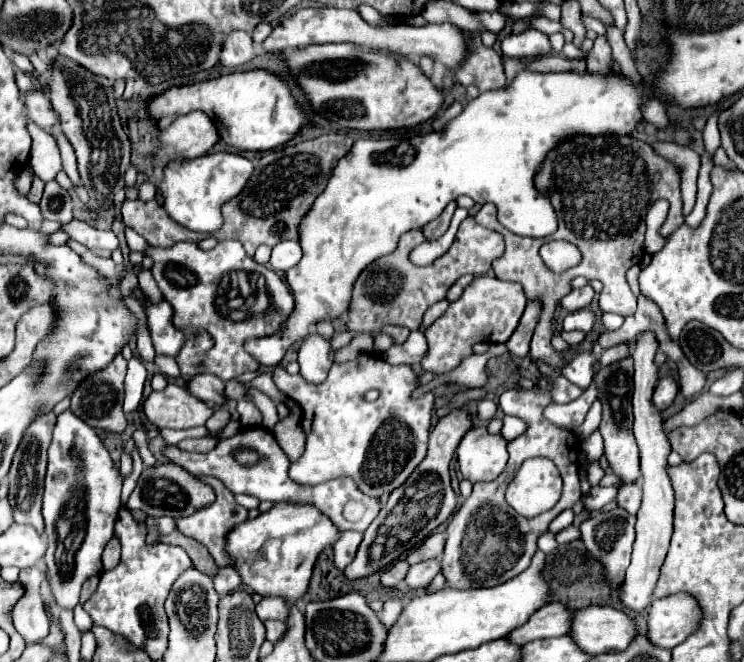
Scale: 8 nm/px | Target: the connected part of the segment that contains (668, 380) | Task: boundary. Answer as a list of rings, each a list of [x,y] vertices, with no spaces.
[[[664,376],[664,378],[660,378],[660,382],[654,390],[654,404],[660,410],[666,410],[674,402],[676,394],[678,394],[678,382],[672,376]]]

